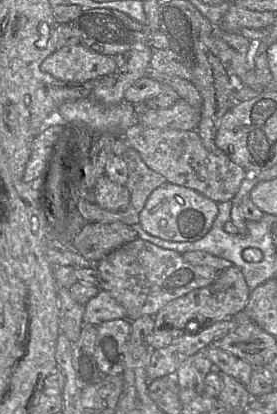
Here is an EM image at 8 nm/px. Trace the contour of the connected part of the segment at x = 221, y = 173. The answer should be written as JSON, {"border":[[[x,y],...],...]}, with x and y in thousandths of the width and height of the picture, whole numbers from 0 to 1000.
{"border":[[[487,297],[448,319],[448,338],[505,372],[542,408],[581,420],[606,442],[697,457],[780,490],[834,486],[888,425],[892,413],[812,370],[755,367],[711,314],[542,309]]]}

